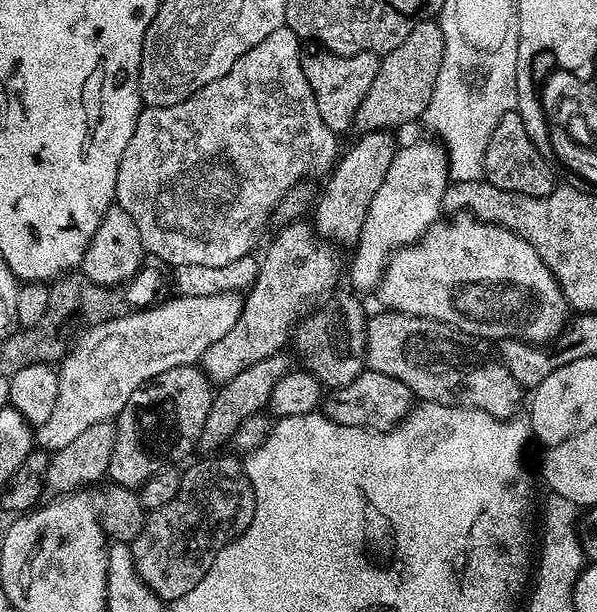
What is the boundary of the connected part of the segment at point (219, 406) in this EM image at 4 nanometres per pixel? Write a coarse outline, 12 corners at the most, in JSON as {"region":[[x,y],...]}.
{"region":[[278,352],[246,367],[212,397],[199,439],[230,443],[290,371]]}

